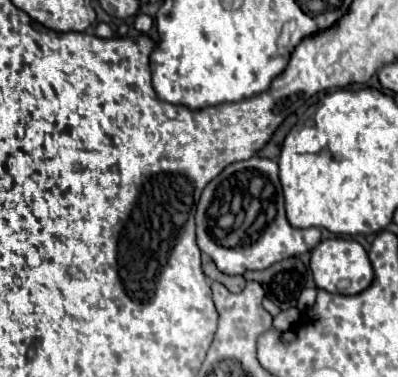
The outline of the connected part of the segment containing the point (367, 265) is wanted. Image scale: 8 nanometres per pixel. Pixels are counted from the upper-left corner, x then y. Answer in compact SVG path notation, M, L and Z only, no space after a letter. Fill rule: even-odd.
M341 237L325 239L313 249L311 271L313 271L315 283L319 289L325 289L325 291L337 293L337 295L357 295L363 289L367 289L375 277L375 273L371 269L371 261L369 261L363 245L359 245L353 239L341 239Z

